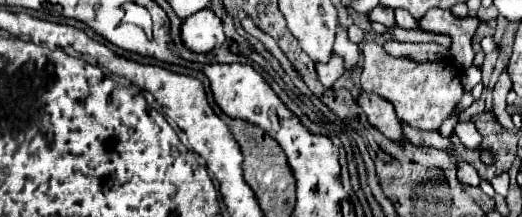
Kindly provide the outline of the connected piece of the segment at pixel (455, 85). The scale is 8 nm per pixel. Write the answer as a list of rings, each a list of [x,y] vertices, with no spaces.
[[[366,43],[362,47],[364,65],[360,75],[360,87],[366,93],[376,93],[388,99],[400,121],[426,131],[438,131],[440,125],[454,115],[458,103],[464,95],[464,87],[460,83],[460,69],[450,61],[424,61],[418,63],[410,57],[394,57],[378,43]]]

